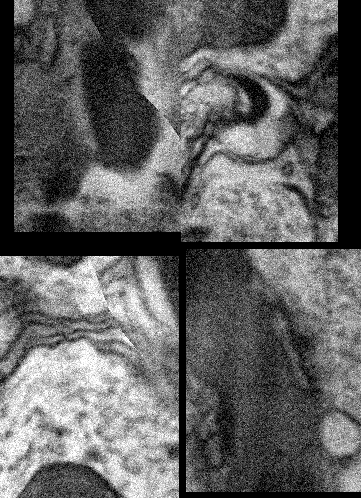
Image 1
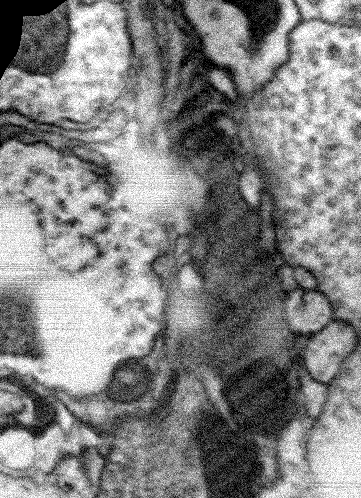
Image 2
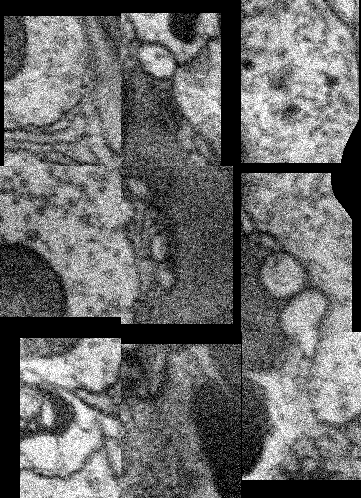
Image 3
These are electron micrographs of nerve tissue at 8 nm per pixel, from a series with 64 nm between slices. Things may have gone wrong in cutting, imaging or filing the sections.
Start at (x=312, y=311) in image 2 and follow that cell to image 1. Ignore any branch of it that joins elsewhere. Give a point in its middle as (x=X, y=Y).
(x=343, y=439)

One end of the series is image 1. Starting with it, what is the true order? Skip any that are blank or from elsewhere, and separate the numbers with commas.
1, 3, 2

